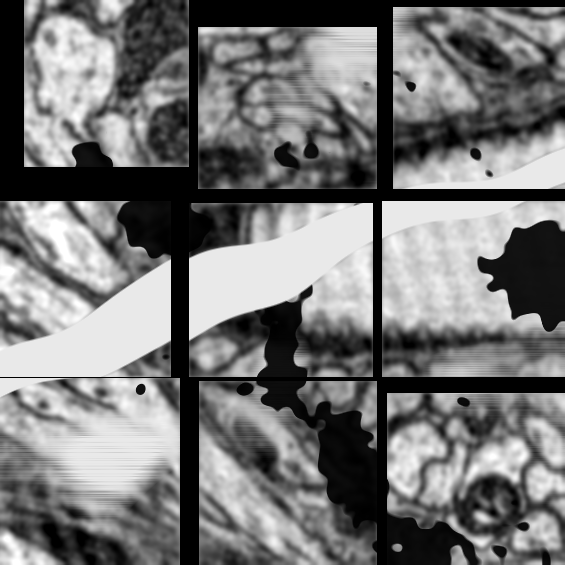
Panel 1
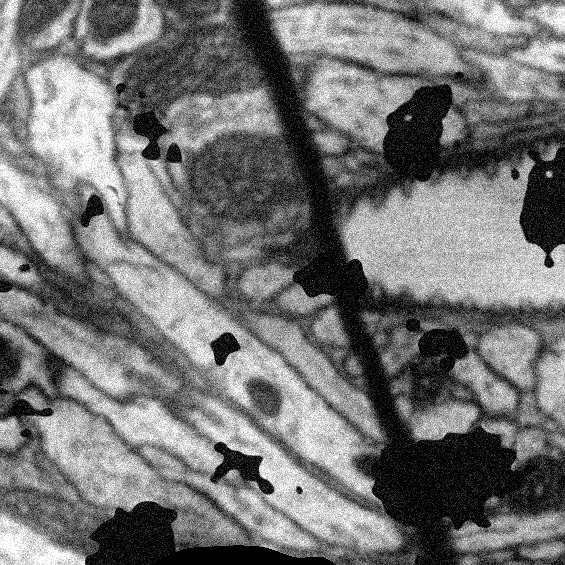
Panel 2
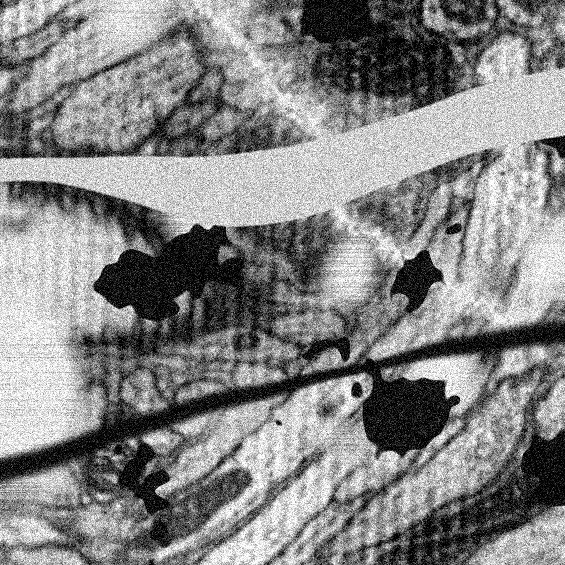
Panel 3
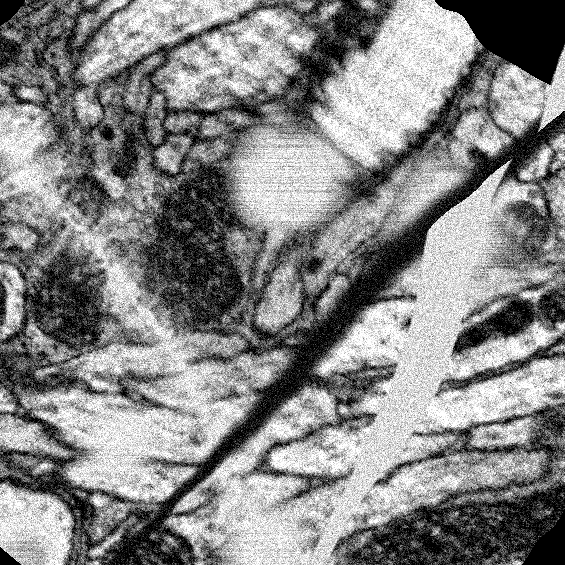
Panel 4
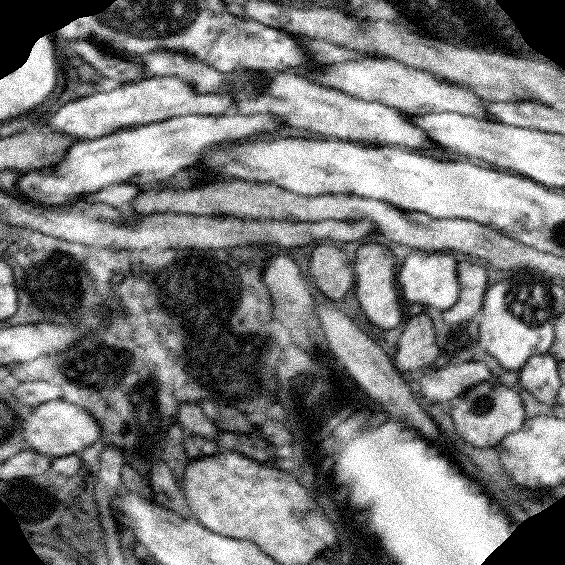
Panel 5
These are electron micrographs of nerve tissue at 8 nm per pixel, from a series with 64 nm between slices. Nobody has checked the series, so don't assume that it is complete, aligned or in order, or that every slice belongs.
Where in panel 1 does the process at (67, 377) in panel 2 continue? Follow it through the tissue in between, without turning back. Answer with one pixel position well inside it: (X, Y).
(51, 400)

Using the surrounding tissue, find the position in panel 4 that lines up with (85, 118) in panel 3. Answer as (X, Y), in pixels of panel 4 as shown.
(267, 40)

